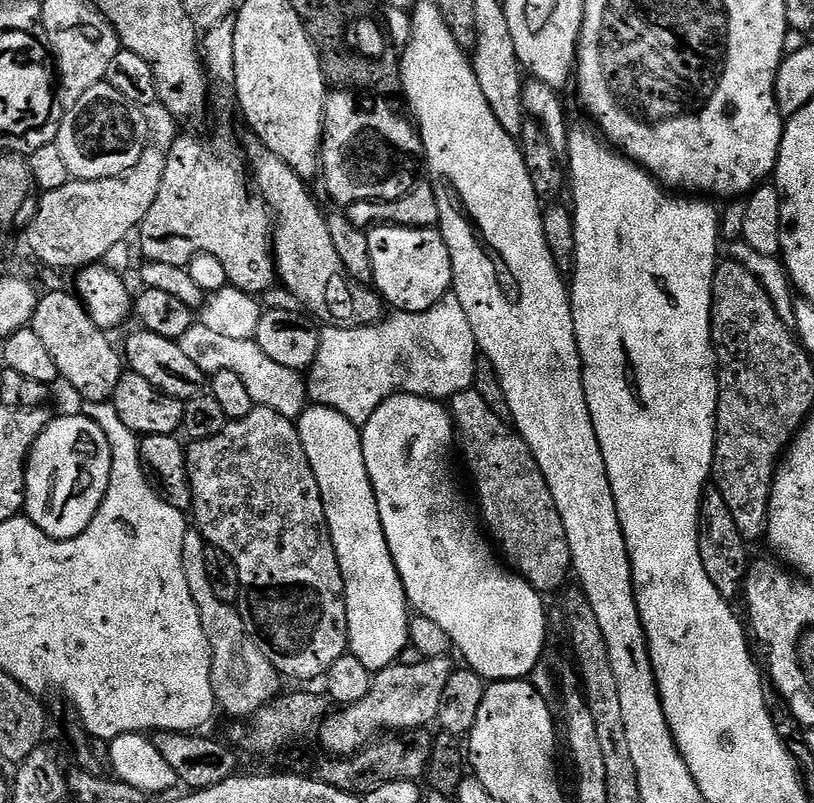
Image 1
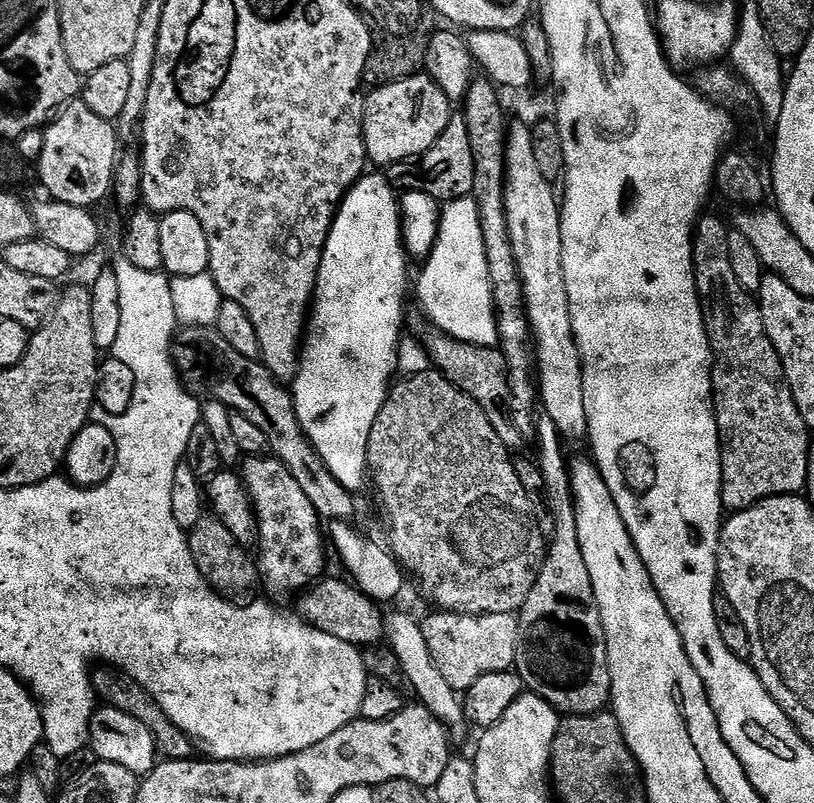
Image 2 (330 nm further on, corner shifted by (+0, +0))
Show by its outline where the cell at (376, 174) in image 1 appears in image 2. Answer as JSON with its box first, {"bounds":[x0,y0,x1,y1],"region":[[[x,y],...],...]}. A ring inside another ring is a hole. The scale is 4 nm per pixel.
{"bounds":[364,74,453,166],"region":[[[426,74],[373,87],[364,98],[364,141],[369,161],[373,165],[387,166],[423,156],[438,138],[442,138],[446,126],[452,121],[452,108],[453,101],[448,100]]]}

